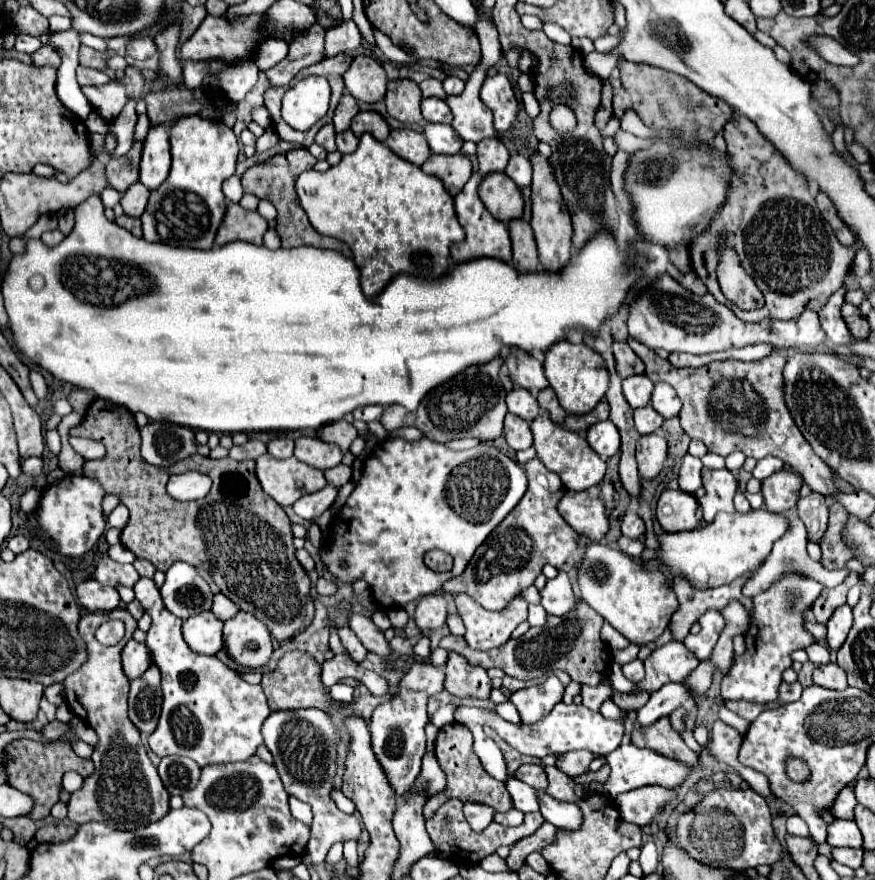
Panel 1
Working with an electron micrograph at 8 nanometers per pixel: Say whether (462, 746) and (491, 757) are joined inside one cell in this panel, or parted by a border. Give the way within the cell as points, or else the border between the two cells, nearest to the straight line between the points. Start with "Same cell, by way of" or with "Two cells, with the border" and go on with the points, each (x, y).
Two cells, with the border (455, 721), (467, 726), (467, 729), (472, 731), (476, 756), (481, 760), (484, 770), (490, 776), (502, 781), (502, 784), (506, 785)

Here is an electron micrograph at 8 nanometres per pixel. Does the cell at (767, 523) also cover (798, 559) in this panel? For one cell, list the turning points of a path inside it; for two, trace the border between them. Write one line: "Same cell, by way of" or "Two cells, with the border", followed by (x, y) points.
Two cells, with the border (752, 573), (759, 571), (760, 566), (772, 553), (774, 544), (787, 534), (790, 527), (788, 514)

